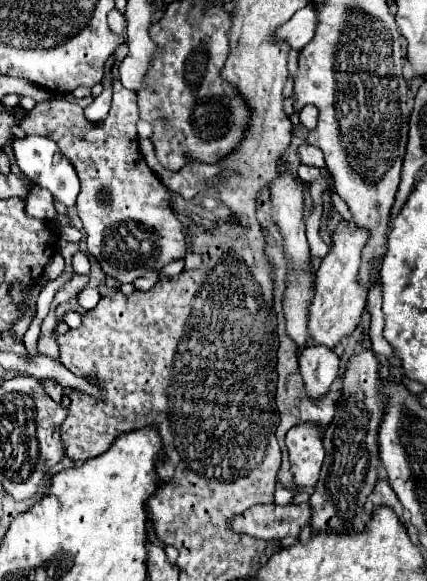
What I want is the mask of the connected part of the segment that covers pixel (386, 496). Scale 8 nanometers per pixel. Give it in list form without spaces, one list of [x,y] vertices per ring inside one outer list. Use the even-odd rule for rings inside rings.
[[[381,479],[379,481],[379,485],[377,485],[377,499],[379,499],[379,503],[375,503],[373,499],[369,499],[369,503],[373,503],[375,507],[381,507],[381,505],[387,505],[387,507],[391,507],[397,515],[399,515],[399,519],[401,519],[401,523],[405,525],[405,527],[409,527],[409,523],[403,519],[403,507],[399,505],[399,499],[395,497],[395,491],[391,489],[391,485],[387,485],[387,481],[385,479]]]

